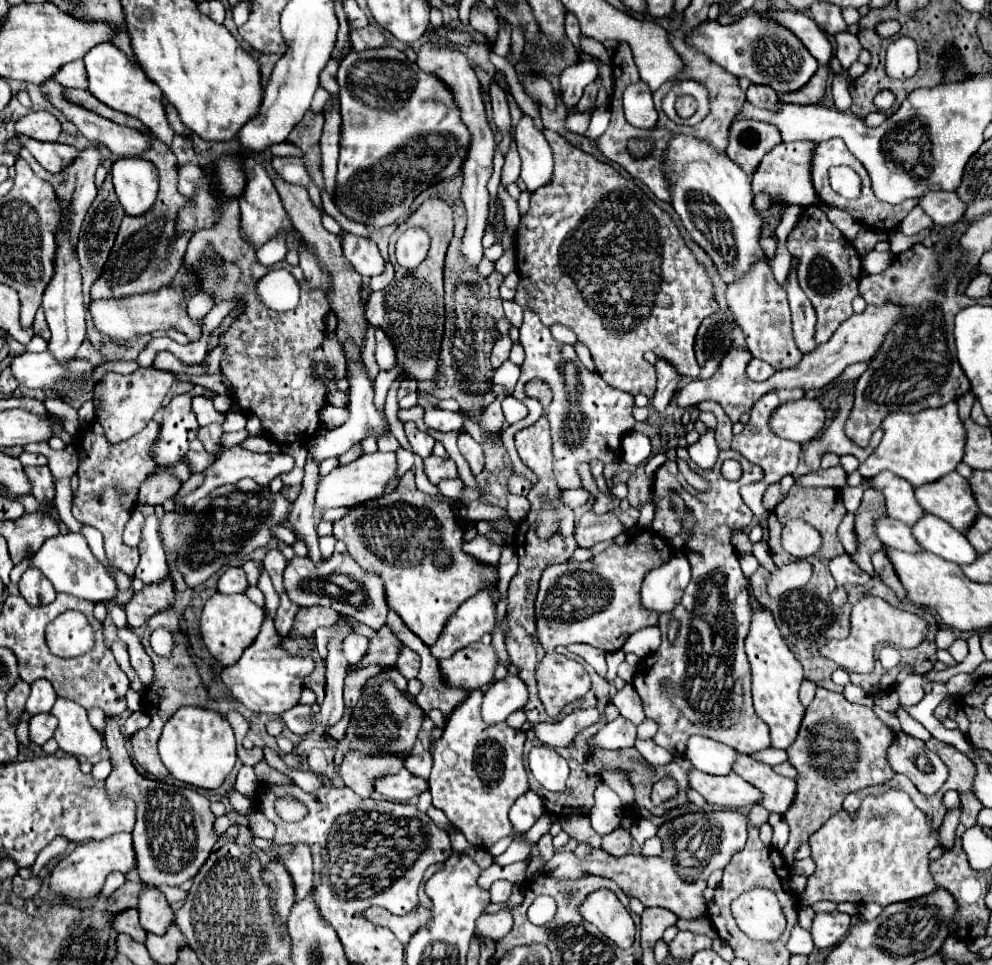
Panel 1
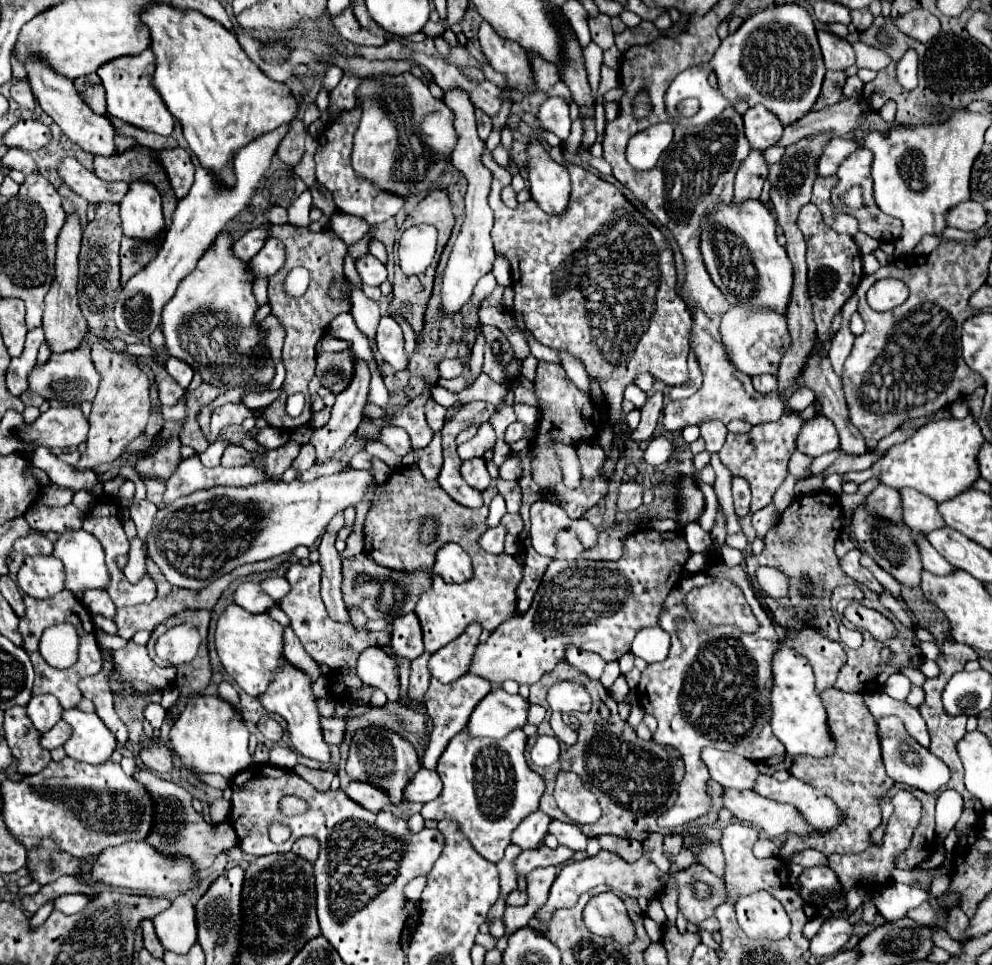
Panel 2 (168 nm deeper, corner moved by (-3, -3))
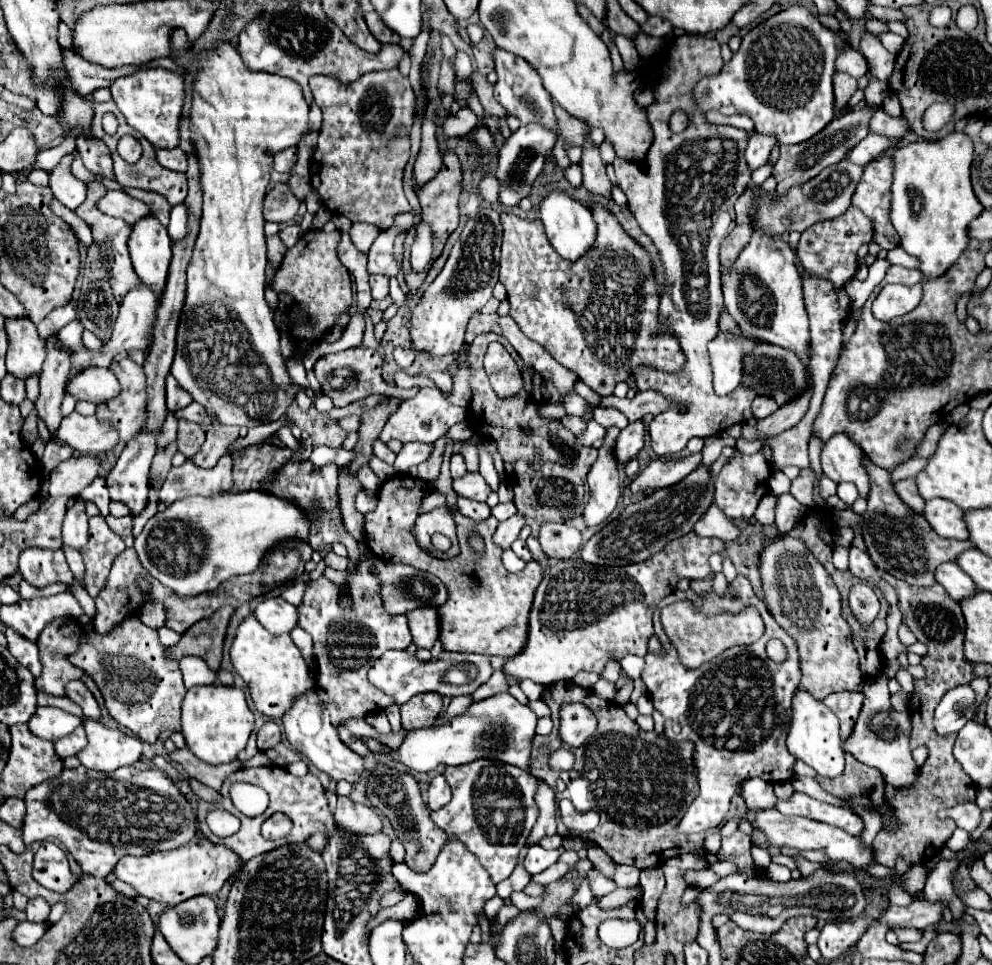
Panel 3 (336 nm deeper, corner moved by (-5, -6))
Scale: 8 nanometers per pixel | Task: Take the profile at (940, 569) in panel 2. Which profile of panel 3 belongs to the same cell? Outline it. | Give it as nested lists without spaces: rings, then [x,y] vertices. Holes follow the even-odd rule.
[[[943,562],[935,570],[935,580],[947,590],[947,594],[953,600],[967,598],[973,592],[973,588],[975,588],[975,584],[971,582],[971,578],[955,562]]]

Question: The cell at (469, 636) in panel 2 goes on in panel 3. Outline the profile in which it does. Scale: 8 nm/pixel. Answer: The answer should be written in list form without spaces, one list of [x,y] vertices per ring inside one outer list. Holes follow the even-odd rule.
[[[389,650],[385,652],[381,658],[377,658],[371,668],[369,668],[369,682],[373,686],[377,686],[379,690],[383,690],[385,694],[389,694],[397,704],[405,704],[411,696],[421,694],[421,692],[437,692],[441,696],[453,698],[453,696],[461,696],[461,694],[471,694],[479,684],[487,682],[493,670],[479,670],[477,666],[491,666],[487,656],[453,656],[453,654],[443,654],[439,660],[431,658],[429,662],[419,662],[415,656],[409,656],[405,652],[399,650]],[[445,666],[461,666],[459,670],[463,670],[467,674],[467,682],[465,684],[443,684],[443,678],[447,676],[447,668]]]

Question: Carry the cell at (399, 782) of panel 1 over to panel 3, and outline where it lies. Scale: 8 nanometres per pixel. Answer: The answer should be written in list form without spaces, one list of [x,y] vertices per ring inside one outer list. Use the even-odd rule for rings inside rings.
[[[439,774],[433,778],[433,782],[429,784],[429,792],[427,792],[427,806],[431,810],[439,810],[441,806],[445,806],[451,800],[451,790],[449,784],[445,782],[445,778]]]

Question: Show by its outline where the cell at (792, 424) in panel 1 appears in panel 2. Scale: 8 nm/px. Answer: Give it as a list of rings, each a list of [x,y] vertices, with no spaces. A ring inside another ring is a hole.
[[[825,415],[803,423],[797,435],[797,451],[809,457],[819,457],[835,449],[839,449],[839,435],[835,425]]]

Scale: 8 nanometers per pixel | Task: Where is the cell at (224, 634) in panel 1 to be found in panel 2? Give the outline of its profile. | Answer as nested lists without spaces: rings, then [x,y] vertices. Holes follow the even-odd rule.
[[[233,603],[221,613],[217,621],[215,647],[219,659],[235,683],[251,697],[259,697],[271,683],[275,671],[285,663],[283,645],[283,627],[269,615],[251,615]]]

